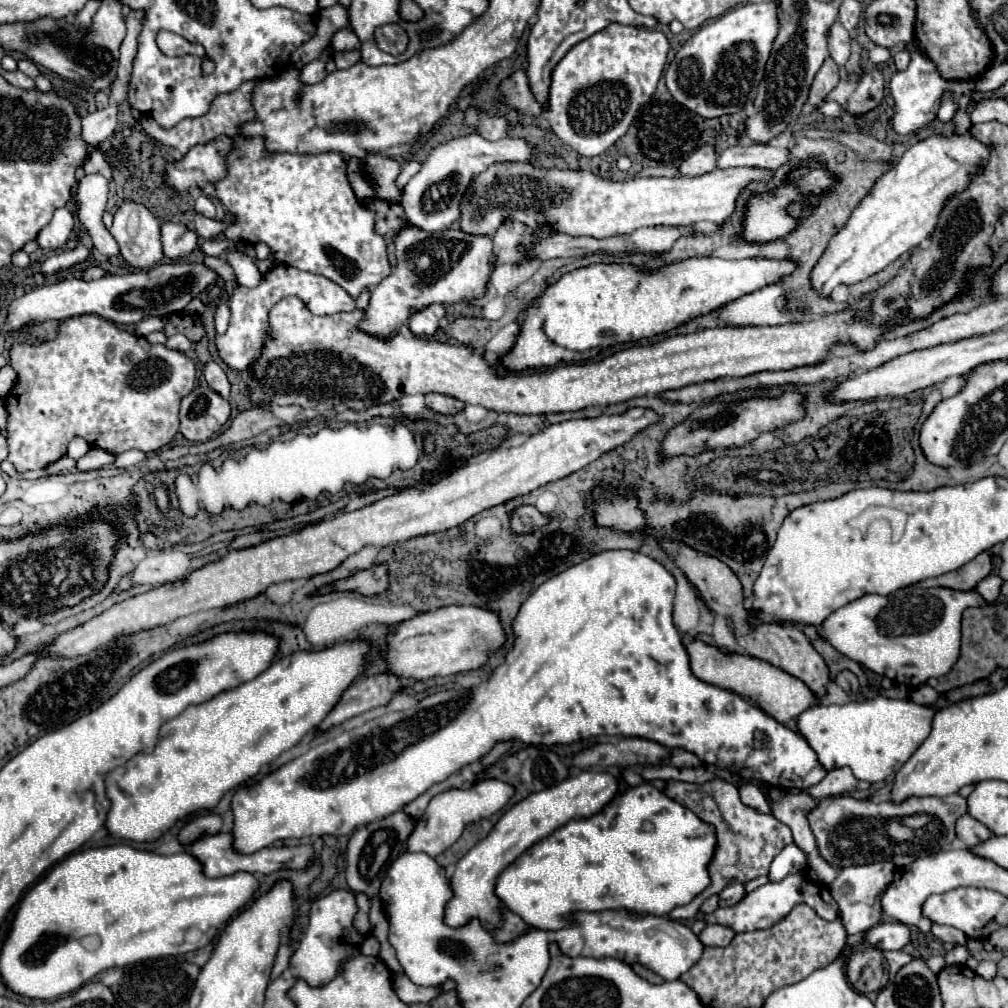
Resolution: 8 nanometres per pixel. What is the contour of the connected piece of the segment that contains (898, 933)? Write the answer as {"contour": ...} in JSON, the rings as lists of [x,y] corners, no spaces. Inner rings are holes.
{"contour":[[[881,922],[865,932],[863,942],[879,950],[901,950],[911,942],[911,932],[905,924]]]}

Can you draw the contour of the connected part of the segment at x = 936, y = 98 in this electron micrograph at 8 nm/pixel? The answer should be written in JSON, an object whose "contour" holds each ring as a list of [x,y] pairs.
{"contour":[[[911,40],[907,44],[907,48],[911,52],[909,68],[905,72],[897,72],[891,78],[891,94],[895,100],[895,116],[891,118],[891,124],[897,134],[909,134],[909,132],[915,132],[921,126],[933,122],[945,92],[955,92],[955,96],[961,96],[975,88],[975,80],[945,80],[941,76],[939,68],[935,66],[935,62],[917,46],[915,40]]]}

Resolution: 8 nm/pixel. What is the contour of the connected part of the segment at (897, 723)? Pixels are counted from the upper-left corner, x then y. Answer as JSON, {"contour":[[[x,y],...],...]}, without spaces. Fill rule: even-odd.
{"contour":[[[877,696],[863,702],[847,704],[813,704],[795,720],[797,732],[815,750],[825,770],[851,768],[857,780],[875,784],[895,774],[931,732],[935,708],[923,708],[911,700],[893,700]]]}

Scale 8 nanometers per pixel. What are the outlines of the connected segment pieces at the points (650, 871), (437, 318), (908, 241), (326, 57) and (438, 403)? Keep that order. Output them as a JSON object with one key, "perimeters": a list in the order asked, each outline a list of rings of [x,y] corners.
{"perimeters":[[[[641,784],[619,794],[599,814],[587,820],[571,820],[533,844],[497,876],[495,894],[513,914],[519,914],[529,926],[543,930],[561,928],[565,924],[563,916],[577,910],[603,912],[625,908],[631,914],[665,916],[675,906],[689,904],[707,888],[707,864],[713,850],[715,832],[711,826],[703,824],[689,808],[683,808],[655,786]]],[[[433,304],[427,308],[427,312],[417,312],[407,323],[409,330],[416,335],[435,336],[435,332],[441,326],[441,320],[445,318],[445,308],[439,304]]],[[[971,134],[931,136],[911,146],[901,160],[875,182],[841,230],[831,236],[827,250],[809,274],[811,288],[827,298],[835,286],[857,284],[881,272],[901,254],[917,248],[931,236],[931,228],[935,228],[935,220],[943,210],[943,200],[967,188],[967,180],[975,172],[981,172],[987,156],[989,148],[979,144]]],[[[325,48],[323,54],[321,54],[317,60],[313,60],[313,62],[309,62],[309,64],[305,64],[305,66],[301,68],[299,80],[301,80],[303,84],[317,84],[317,82],[321,82],[321,80],[327,76],[325,64],[327,64],[329,60],[331,60],[331,48]]],[[[427,394],[425,396],[425,404],[435,410],[435,412],[441,412],[441,414],[457,414],[459,410],[463,410],[463,402],[453,398],[453,396],[447,396],[447,394]]]]}

